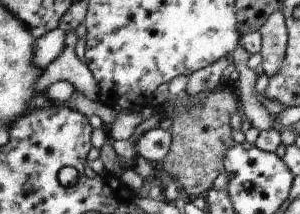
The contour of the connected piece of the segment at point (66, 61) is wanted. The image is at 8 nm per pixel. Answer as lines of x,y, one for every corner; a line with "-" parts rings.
75,31
68,32
63,52
42,72
39,82
35,83
36,91
44,94
54,82
68,80
92,101
100,102
100,84
95,81
87,62
82,63
76,55
76,43
78,35

